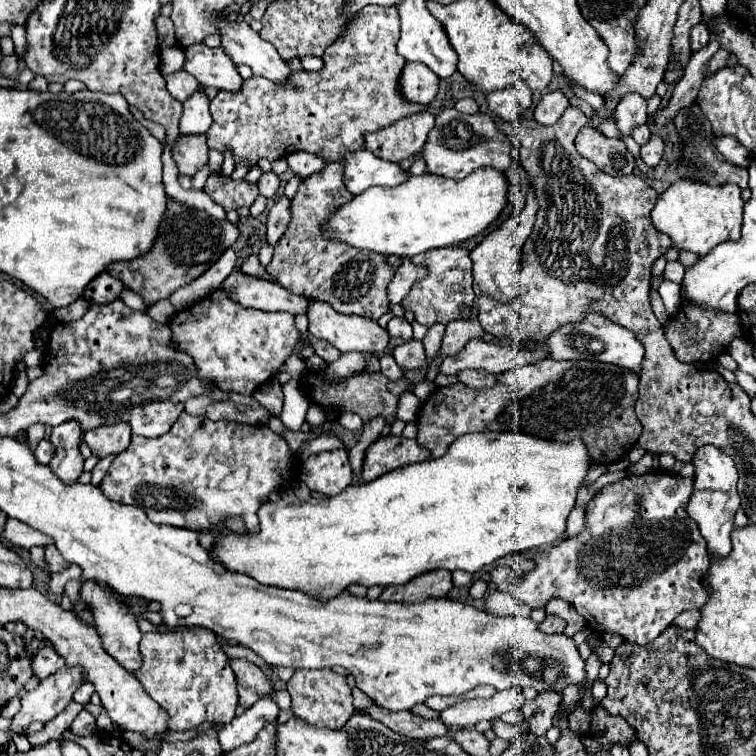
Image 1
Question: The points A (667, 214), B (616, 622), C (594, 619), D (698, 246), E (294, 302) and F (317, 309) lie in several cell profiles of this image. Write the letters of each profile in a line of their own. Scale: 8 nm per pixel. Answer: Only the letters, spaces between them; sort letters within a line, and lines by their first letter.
A D
B C
E
F

